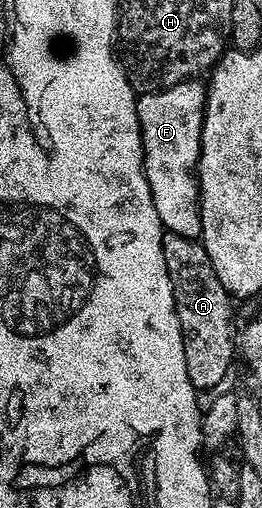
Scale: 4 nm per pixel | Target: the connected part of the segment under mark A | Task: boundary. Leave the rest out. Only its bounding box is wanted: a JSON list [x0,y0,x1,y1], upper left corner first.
[162,232,236,391]

